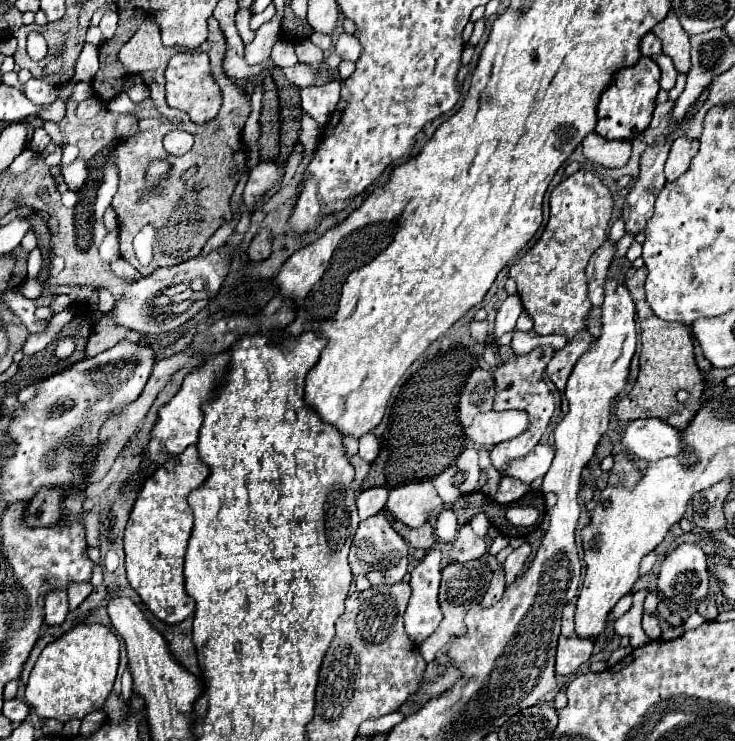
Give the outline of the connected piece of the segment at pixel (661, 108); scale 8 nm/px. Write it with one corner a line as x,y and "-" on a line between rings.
664,102
664,104
658,104
656,106
656,110
654,110
654,116
652,116
652,122
650,122
650,126
658,126
660,124
660,120
670,112
674,108
674,102

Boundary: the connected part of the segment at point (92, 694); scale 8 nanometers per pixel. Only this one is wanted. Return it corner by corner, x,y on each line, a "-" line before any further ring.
80,624
42,650
26,684
26,704
32,706
40,718
56,718
60,722
84,718
100,710
112,692
118,658
120,642
110,628
102,624

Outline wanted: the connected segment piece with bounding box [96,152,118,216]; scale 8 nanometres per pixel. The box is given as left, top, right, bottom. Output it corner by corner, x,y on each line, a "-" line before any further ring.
108,154
106,164
104,164
104,178
102,178
102,186
98,190
98,198
96,198
96,214
104,214
104,210
110,206
116,190
118,190
118,168
114,166
112,154

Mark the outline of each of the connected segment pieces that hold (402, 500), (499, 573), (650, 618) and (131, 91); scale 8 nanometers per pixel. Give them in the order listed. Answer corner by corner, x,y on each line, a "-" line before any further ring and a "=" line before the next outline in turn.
424,480
424,482
410,482
400,488
394,488
390,492
386,510
394,520
402,522
404,526
420,528
428,520
428,514
442,506
444,502
436,494
432,482
=
500,566
500,568
496,568
496,570
494,570
494,576
492,576
490,588
488,588
488,592
486,592
484,600
482,600
482,606
492,606
492,604
496,604
496,602
502,598
504,588
506,588
506,580
504,580
504,568
=
644,614
644,620
642,620
642,626
646,630
646,636
652,638
652,640
658,640
660,634
662,634
662,628
660,628
660,622
654,614
=
134,84
134,86
128,88
128,96
130,96
132,102
142,102
144,98
150,96
150,92
148,92
148,86
144,86
144,84

